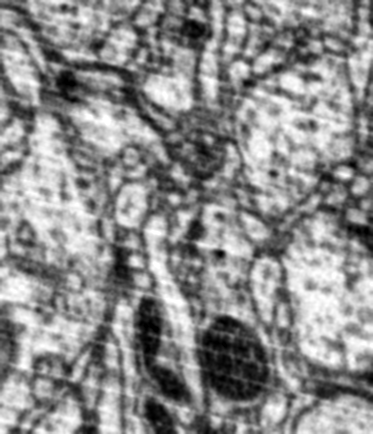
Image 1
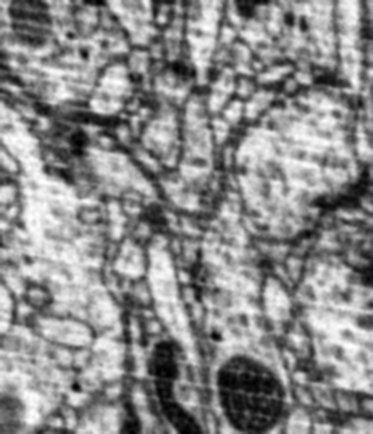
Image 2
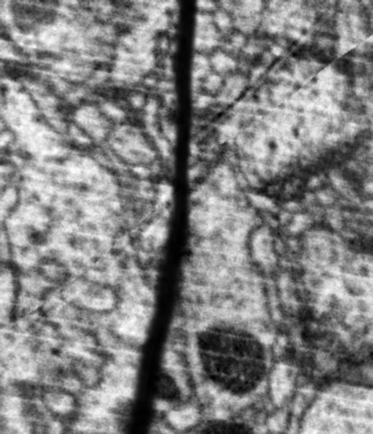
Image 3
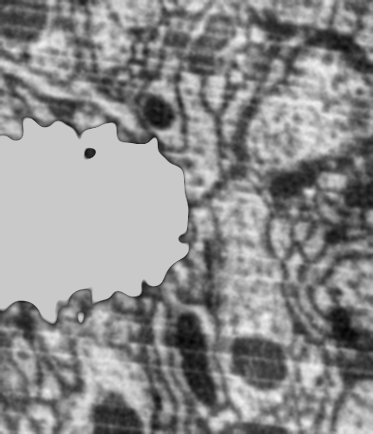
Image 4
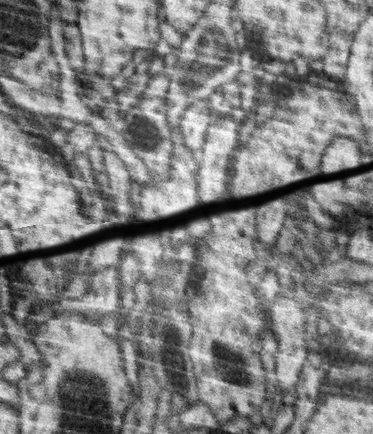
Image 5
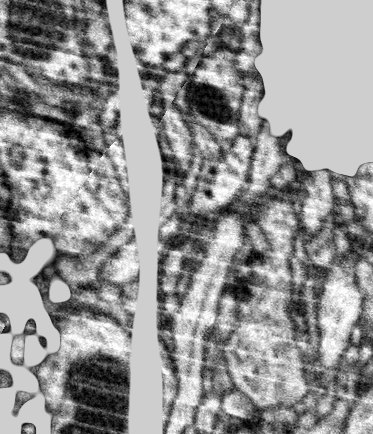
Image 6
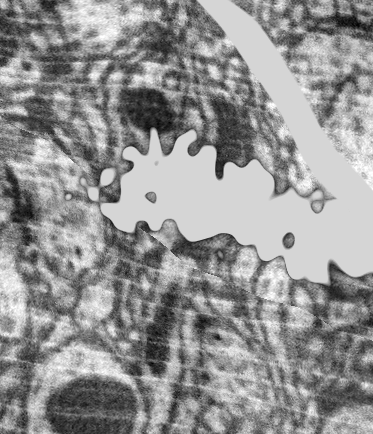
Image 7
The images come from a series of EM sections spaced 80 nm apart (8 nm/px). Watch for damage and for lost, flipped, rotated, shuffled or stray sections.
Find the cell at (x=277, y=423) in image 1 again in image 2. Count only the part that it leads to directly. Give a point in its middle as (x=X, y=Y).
(x=301, y=425)

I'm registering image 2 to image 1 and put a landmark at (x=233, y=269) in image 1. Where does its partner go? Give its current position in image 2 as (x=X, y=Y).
(x=242, y=307)

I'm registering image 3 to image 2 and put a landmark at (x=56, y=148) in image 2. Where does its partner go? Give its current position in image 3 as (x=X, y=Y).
(x=63, y=120)

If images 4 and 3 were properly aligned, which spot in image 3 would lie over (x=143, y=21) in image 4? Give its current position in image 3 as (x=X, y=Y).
(x=168, y=25)

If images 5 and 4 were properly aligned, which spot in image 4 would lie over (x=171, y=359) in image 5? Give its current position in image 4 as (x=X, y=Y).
(x=198, y=364)

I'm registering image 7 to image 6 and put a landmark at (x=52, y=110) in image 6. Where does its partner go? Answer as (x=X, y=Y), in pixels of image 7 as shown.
(x=16, y=108)

